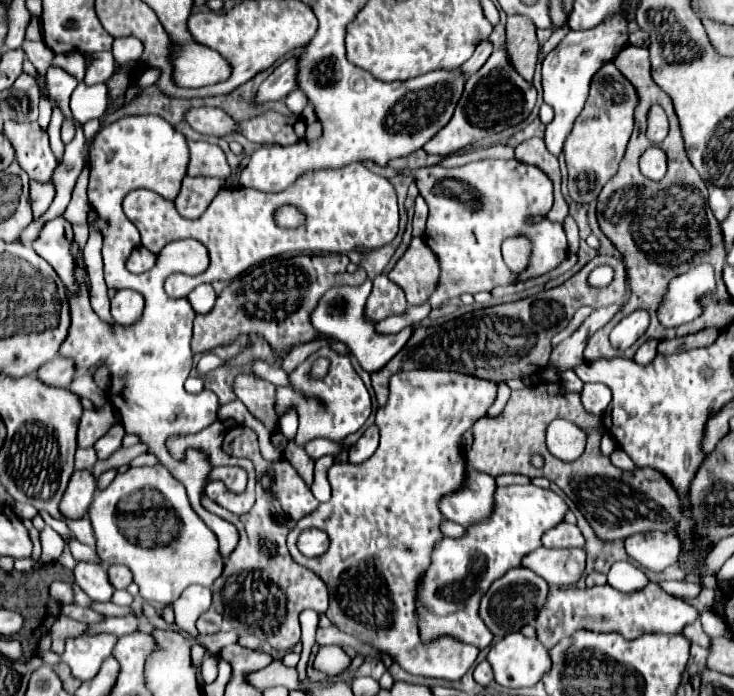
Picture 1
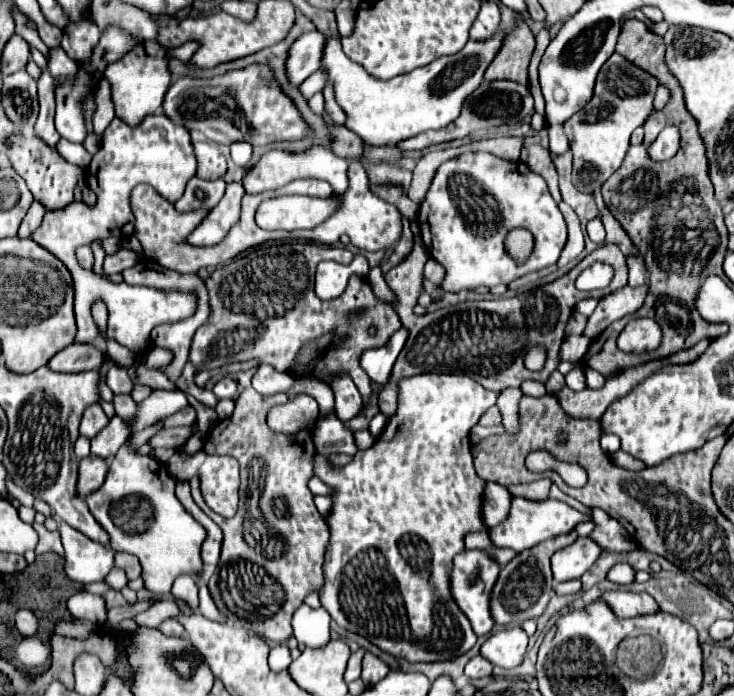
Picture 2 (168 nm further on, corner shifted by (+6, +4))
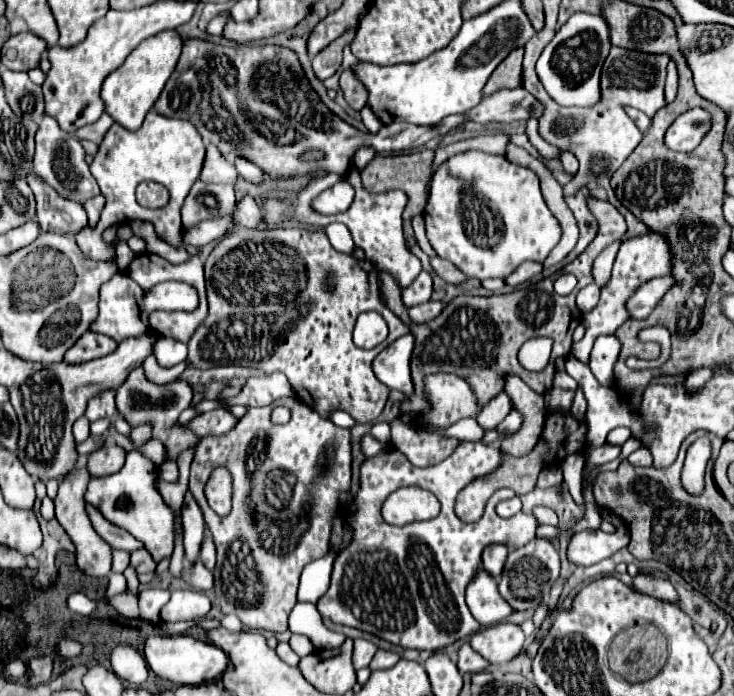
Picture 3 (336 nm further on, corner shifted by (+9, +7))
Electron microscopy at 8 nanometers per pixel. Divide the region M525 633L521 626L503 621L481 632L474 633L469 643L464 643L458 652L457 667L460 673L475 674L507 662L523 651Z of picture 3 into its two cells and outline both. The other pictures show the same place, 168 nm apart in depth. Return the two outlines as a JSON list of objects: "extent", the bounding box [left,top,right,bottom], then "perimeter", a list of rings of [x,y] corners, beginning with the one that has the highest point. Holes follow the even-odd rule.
[{"extent":[469,621,525,667],"perimeter":[[[503,621],[474,633],[469,644],[488,660],[490,667],[494,667],[494,664],[502,662],[510,665],[511,660],[523,651],[524,640],[525,633],[521,626]]]},{"extent":[457,643,490,674],"perimeter":[[[464,643],[460,647],[458,652],[457,667],[460,673],[464,674],[475,674],[477,672],[484,672],[490,670],[488,660],[485,660],[483,656],[480,656],[478,652],[472,649],[471,644]]]}]

